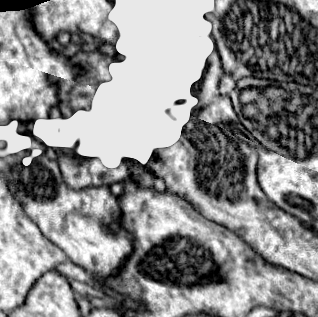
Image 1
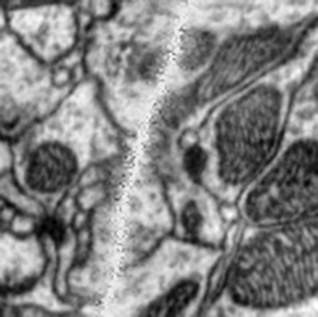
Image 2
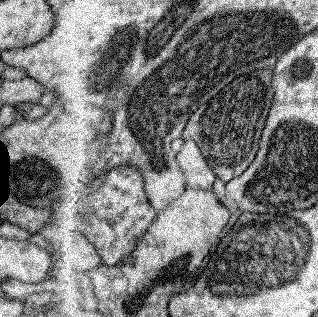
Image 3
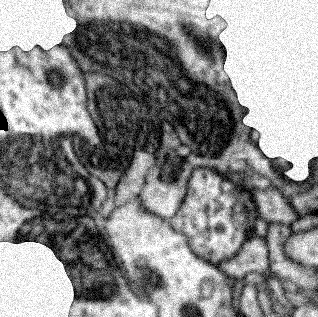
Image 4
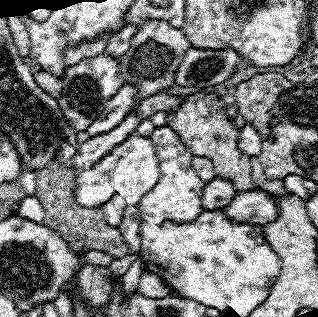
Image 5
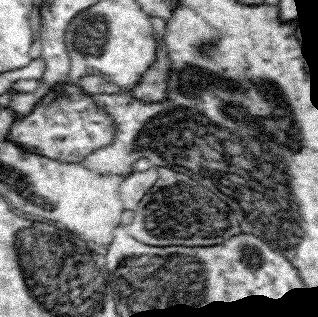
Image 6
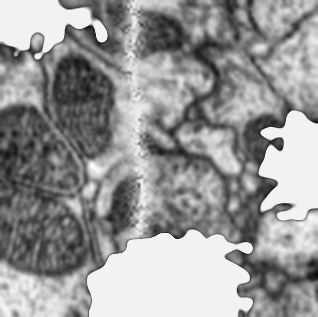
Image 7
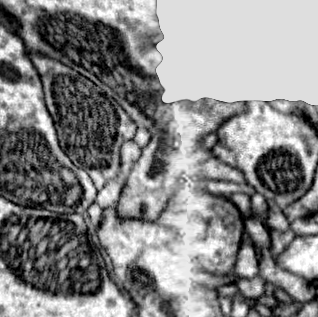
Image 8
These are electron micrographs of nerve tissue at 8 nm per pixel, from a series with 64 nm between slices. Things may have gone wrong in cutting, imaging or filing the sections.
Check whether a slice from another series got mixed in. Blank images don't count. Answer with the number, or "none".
5

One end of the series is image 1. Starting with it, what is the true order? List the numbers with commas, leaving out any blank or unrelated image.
1, 7, 2, 8, 4, 3, 6

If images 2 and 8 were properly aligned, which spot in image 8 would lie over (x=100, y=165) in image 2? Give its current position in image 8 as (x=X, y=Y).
(x=230, y=164)

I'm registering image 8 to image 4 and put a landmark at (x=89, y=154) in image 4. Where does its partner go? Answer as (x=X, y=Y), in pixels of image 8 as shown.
(x=76, y=150)

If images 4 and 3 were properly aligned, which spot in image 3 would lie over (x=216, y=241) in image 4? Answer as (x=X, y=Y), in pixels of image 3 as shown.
(x=113, y=235)

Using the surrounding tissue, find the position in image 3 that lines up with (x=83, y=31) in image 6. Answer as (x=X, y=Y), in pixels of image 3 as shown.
(x=27, y=188)

